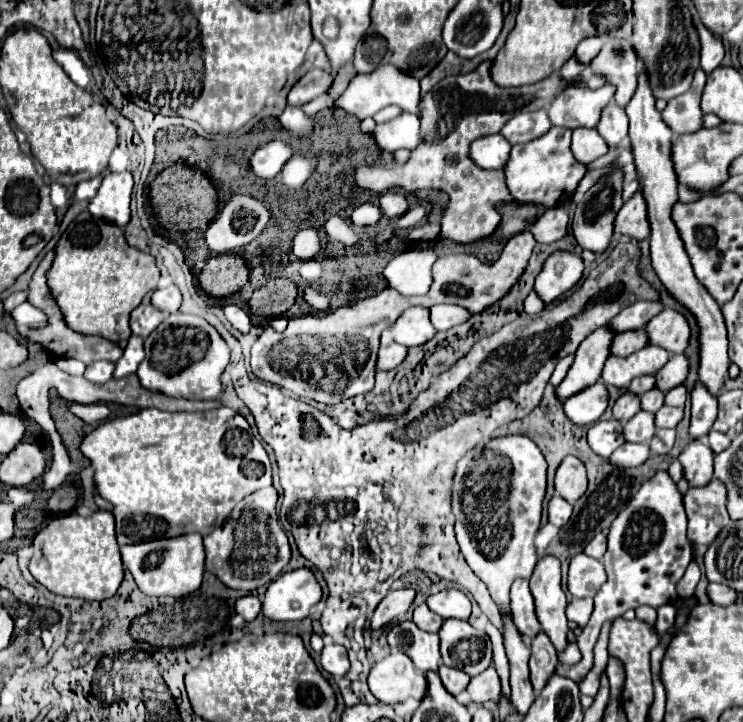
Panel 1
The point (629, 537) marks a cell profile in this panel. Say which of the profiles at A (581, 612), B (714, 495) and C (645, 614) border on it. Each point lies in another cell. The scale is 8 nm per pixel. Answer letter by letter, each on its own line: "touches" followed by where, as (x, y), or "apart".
A: touches (590, 615)
B: touches (686, 520)
C: touches (647, 605)

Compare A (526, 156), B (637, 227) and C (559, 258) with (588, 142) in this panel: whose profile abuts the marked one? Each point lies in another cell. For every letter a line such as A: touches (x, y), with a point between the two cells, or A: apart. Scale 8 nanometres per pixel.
A: touches (572, 151)
B: apart
C: apart

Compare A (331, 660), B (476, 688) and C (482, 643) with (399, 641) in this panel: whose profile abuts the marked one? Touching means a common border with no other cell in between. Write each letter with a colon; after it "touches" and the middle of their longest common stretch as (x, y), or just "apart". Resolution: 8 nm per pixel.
A: apart
B: apart
C: touches (438, 647)

